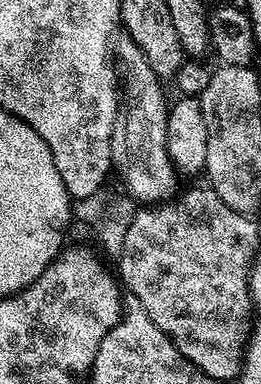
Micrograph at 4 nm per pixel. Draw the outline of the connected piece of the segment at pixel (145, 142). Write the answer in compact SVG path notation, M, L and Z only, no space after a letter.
M128 36L116 39L115 65L119 79L119 113L111 136L113 170L121 173L126 192L137 204L160 204L172 199L179 190L177 167L167 152L170 103L165 102L165 94L161 91L162 79Z

